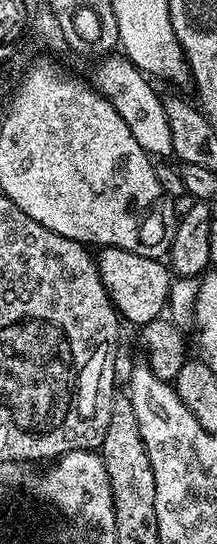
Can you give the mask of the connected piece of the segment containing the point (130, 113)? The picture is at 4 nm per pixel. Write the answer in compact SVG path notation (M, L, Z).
M109 54L97 64L100 65L97 66L96 73L90 76L91 83L97 92L102 93L112 103L114 110L122 114L122 122L130 126L130 134L138 138L138 146L142 146L144 152L157 157L171 157L174 138L170 138L170 122L166 122L164 100L152 89L153 81L120 54Z

